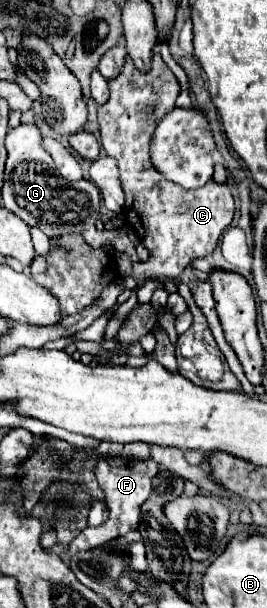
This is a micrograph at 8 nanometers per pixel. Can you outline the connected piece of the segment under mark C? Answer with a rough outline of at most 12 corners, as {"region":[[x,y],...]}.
{"region":[[128,56],[98,108],[124,216],[150,252],[120,288],[176,280],[234,216],[228,184],[188,192],[148,160],[180,84]]}

